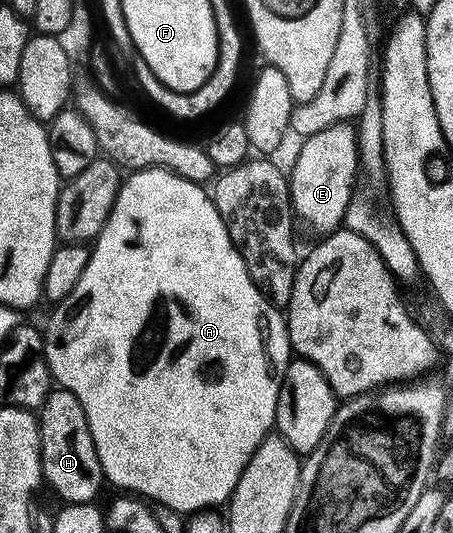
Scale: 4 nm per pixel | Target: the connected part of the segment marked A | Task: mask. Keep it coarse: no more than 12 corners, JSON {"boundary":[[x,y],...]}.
{"boundary":[[132,171],[43,326],[110,487],[228,503],[286,319],[204,185]]}

